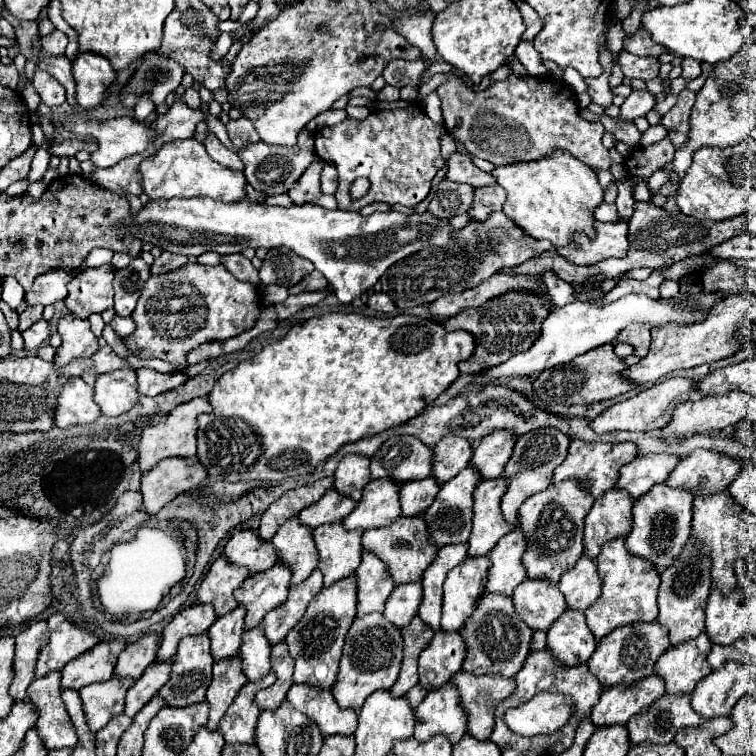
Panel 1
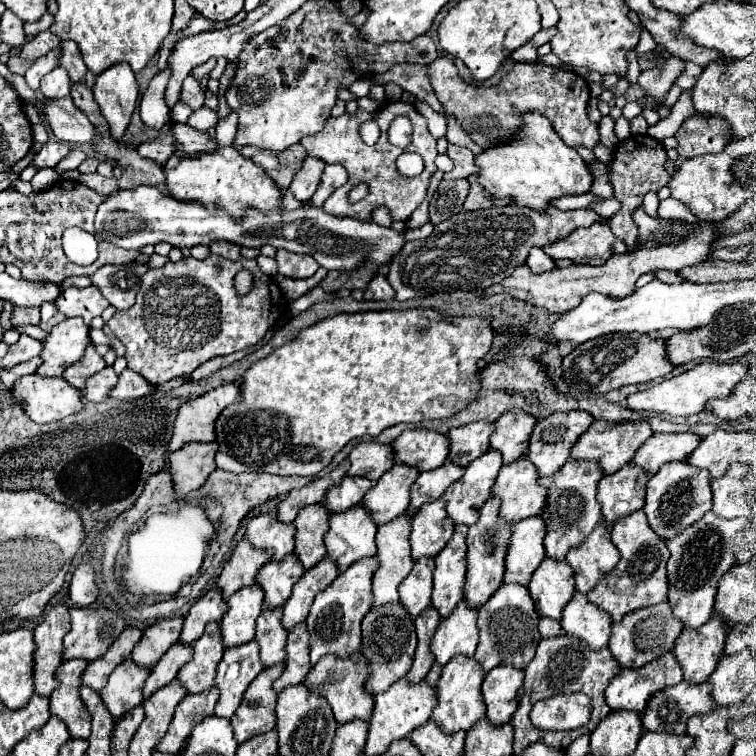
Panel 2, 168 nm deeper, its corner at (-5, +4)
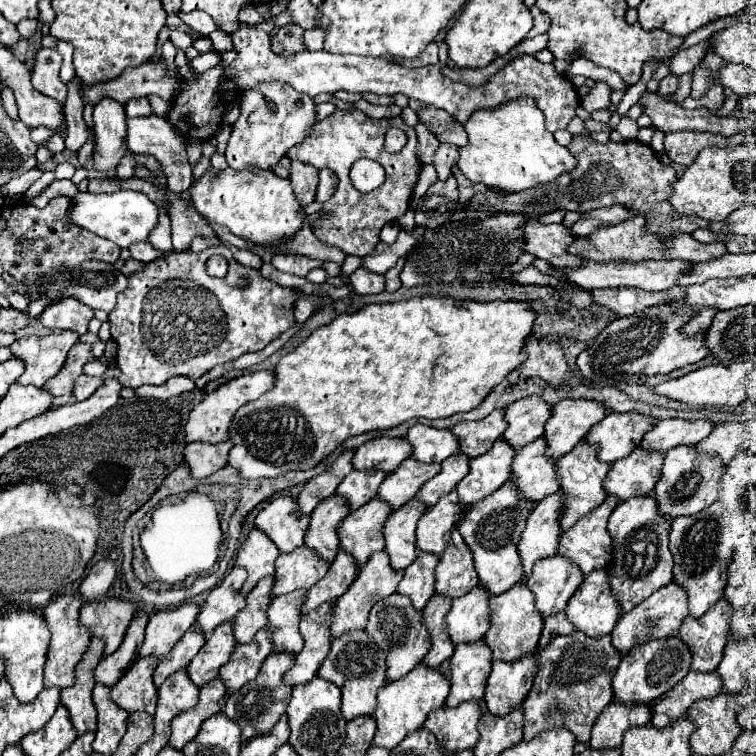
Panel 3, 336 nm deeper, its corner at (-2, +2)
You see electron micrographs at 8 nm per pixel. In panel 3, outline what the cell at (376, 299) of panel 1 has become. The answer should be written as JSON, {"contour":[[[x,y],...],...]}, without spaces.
{"contour":[[[355,270],[351,276],[351,286],[353,286],[353,292],[357,294],[379,294],[385,290],[385,276],[379,276],[375,272],[369,272],[369,270]]]}

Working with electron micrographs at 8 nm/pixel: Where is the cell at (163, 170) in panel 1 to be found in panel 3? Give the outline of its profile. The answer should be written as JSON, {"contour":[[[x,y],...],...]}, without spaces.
{"contour":[[[233,168],[207,172],[191,182],[189,194],[195,210],[207,222],[225,226],[255,244],[277,244],[283,236],[293,236],[303,226],[301,204],[295,200],[291,182],[273,172],[255,172],[255,168],[247,168],[247,172],[235,172]]]}

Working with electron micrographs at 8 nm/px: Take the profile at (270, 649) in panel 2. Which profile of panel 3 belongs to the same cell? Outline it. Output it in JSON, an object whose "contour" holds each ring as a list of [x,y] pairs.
{"contour":[[[291,592],[285,596],[277,596],[271,600],[267,608],[267,630],[271,630],[273,650],[299,654],[303,648],[303,638],[299,634],[299,606],[303,602],[305,592]]]}

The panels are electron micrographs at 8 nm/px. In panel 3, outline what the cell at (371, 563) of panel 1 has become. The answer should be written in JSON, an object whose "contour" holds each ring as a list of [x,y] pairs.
{"contour":[[[411,500],[399,510],[393,510],[385,520],[383,524],[385,550],[389,554],[393,570],[405,570],[417,558],[415,528],[425,510],[427,510],[425,504]]]}

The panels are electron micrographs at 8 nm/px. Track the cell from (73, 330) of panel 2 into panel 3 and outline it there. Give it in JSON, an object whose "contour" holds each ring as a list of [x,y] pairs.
{"contour":[[[51,332],[47,336],[27,336],[11,344],[11,352],[25,362],[25,372],[19,384],[33,384],[41,388],[47,380],[57,376],[67,360],[67,352],[79,340],[77,332]]]}

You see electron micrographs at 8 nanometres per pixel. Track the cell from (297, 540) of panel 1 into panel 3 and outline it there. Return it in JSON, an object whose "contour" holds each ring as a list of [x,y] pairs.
{"contour":[[[331,496],[327,500],[321,500],[311,512],[311,522],[305,532],[305,546],[321,556],[325,562],[333,562],[335,554],[339,550],[335,526],[349,514],[347,502],[343,502],[341,496]]]}

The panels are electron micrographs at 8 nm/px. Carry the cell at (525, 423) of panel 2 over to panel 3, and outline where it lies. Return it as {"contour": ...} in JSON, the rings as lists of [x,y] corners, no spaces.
{"contour":[[[531,396],[519,402],[513,402],[505,408],[507,430],[503,440],[513,448],[523,448],[525,444],[537,440],[543,434],[545,422],[551,416],[551,406],[545,404],[539,396]]]}

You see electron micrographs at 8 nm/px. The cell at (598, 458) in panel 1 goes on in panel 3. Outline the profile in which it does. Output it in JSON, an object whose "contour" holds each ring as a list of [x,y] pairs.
{"contour":[[[609,412],[603,422],[593,426],[587,434],[589,444],[597,444],[597,458],[601,462],[613,464],[629,456],[635,446],[639,446],[641,438],[653,428],[651,416],[643,416],[637,412]]]}

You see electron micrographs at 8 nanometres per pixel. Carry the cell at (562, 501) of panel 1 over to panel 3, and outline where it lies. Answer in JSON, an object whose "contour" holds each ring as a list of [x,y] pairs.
{"contour":[[[585,440],[579,442],[569,454],[565,454],[559,462],[557,462],[557,480],[561,484],[563,490],[563,508],[559,514],[559,526],[561,530],[569,530],[571,526],[575,526],[579,522],[579,518],[587,516],[589,512],[593,512],[599,504],[603,504],[603,500],[607,498],[605,490],[603,490],[603,478],[609,472],[609,464],[603,464],[597,460],[597,448],[587,444]]]}

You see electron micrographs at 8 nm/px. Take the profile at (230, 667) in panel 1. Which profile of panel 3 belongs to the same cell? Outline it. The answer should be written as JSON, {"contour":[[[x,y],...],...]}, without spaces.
{"contour":[[[265,628],[259,630],[249,644],[237,644],[235,646],[229,662],[219,672],[219,678],[223,680],[223,684],[227,688],[227,696],[223,696],[223,700],[219,700],[221,712],[225,708],[225,702],[227,702],[229,694],[239,690],[243,684],[251,682],[259,674],[265,658],[271,652],[273,652],[271,634]]]}

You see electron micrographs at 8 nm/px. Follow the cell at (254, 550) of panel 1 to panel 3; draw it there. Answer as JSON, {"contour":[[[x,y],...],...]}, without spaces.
{"contour":[[[279,496],[269,502],[255,518],[255,528],[265,532],[279,552],[293,552],[303,544],[303,534],[309,526],[309,516],[299,514],[293,498]]]}

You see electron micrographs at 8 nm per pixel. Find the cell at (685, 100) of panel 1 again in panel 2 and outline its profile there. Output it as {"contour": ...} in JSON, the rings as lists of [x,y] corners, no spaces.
{"contour":[[[696,114],[682,122],[680,130],[676,132],[676,140],[680,156],[694,158],[700,154],[718,152],[718,148],[724,148],[730,140],[734,140],[734,134],[724,118],[706,120]]]}

